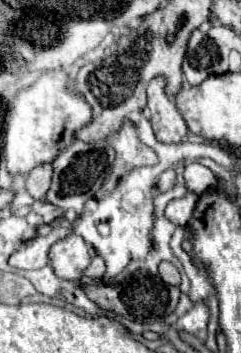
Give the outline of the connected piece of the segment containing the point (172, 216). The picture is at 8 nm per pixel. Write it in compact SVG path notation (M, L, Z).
M189 191L187 197L183 199L173 199L167 207L165 207L165 217L175 223L175 225L187 225L191 215L193 215L193 209L195 209L195 203L197 203L197 193Z

